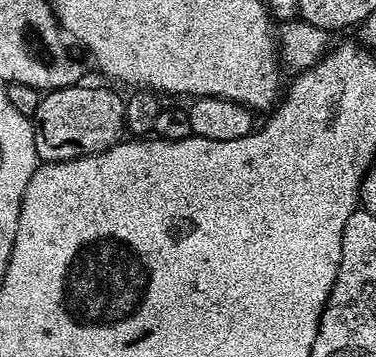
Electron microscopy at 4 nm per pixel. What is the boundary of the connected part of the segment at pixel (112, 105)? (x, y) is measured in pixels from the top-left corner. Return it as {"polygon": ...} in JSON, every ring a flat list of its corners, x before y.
{"polygon":[[86,85,47,90,39,97,32,121,36,152,43,163,63,162,89,154,99,154,123,141,127,133,123,95,118,95,106,86]]}

